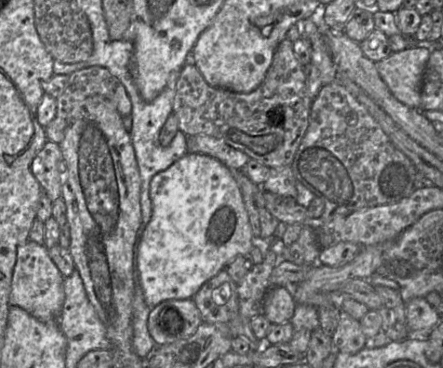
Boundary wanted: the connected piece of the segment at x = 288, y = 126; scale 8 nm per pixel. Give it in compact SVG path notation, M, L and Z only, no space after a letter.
M286 37L276 48L263 82L250 93L237 93L210 86L193 63L186 63L176 83L173 113L178 119L178 129L186 136L214 137L268 168L282 168L291 165L305 135L312 102L305 84L304 66L295 56L293 43Z

